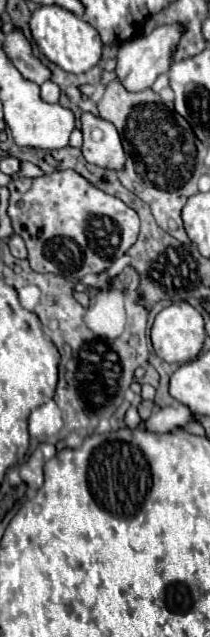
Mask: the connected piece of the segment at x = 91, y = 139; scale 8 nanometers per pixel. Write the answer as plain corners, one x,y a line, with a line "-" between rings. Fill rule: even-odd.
83,113
81,133
83,133
81,153
89,163
115,171
123,169
125,153
123,153
121,137
117,129
111,125
111,121
93,113

